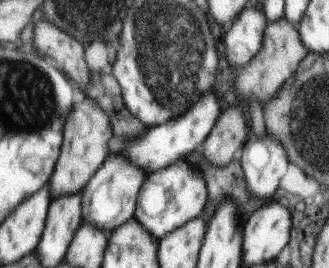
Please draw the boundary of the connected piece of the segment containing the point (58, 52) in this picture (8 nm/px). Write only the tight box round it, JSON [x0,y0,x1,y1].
[32,19,91,90]

